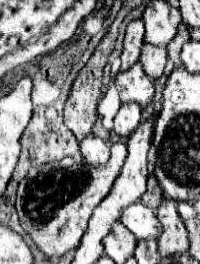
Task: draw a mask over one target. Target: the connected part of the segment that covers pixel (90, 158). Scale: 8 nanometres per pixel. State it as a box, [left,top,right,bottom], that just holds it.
[79,135,109,167]

